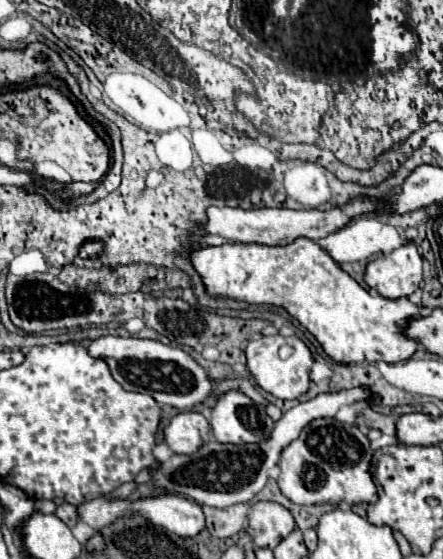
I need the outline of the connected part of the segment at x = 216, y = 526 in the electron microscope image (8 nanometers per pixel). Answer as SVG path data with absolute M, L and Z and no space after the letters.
M233 504L229 508L205 508L205 520L207 520L207 530L215 538L231 538L235 536L245 520L247 520L249 506L247 504Z

